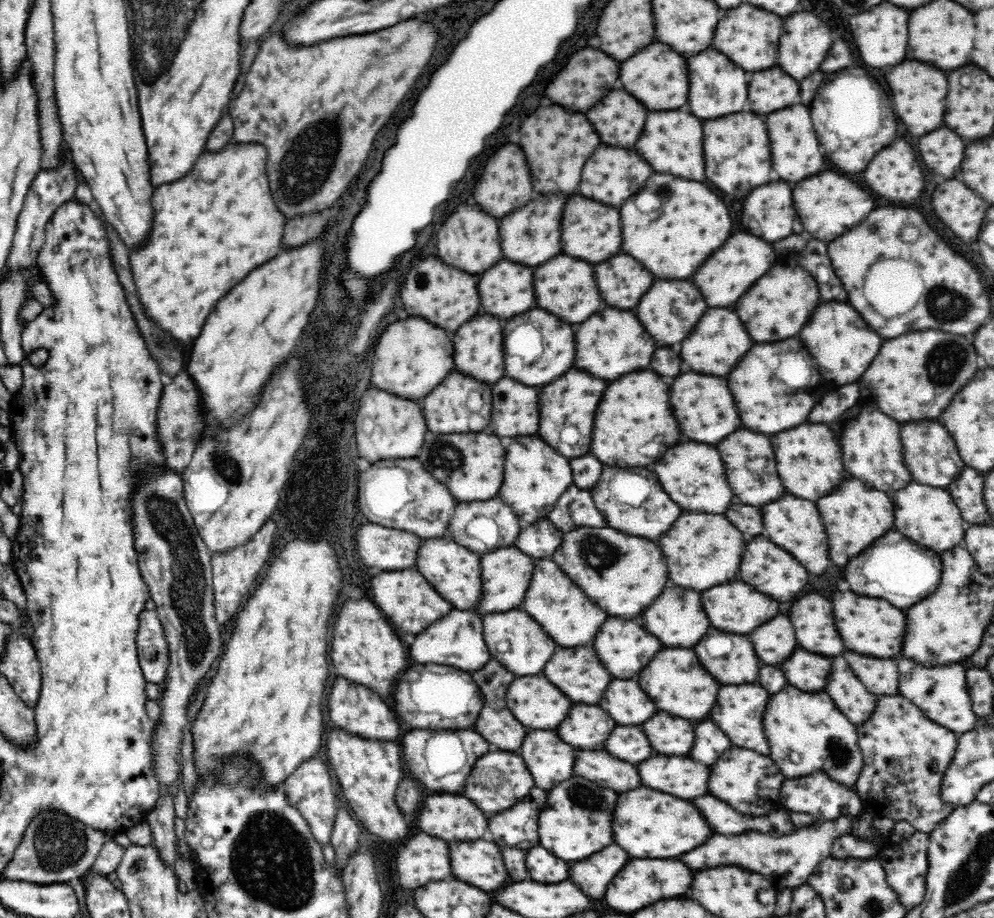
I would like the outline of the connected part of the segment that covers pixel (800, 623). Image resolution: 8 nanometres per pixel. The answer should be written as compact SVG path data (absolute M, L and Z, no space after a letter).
M812 594L798 600L790 608L790 618L802 648L826 656L838 656L846 650L836 630L834 606L828 598Z

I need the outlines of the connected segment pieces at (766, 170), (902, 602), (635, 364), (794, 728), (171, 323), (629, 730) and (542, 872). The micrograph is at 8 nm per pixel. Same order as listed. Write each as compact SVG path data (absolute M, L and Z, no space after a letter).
M736 112L718 120L708 120L704 124L704 150L706 176L722 192L746 196L746 192L752 192L756 186L768 182L772 172L772 148L762 116L754 112Z
M894 529L878 538L876 546L868 547L868 550L856 555L846 564L846 580L856 594L884 598L898 608L908 608L924 600L926 596L930 596L930 592L934 592L934 588L938 588L942 569L941 553L918 546L917 542Z
M604 308L598 310L594 316L590 316L590 320L578 324L576 348L578 348L576 366L584 368L594 376L616 380L624 374L646 370L658 346L656 340L648 334L648 330L638 320L636 312L620 310L620 308Z
M784 688L770 698L766 708L766 736L772 742L772 756L787 779L809 776L821 771L828 779L858 794L864 769L864 755L858 744L858 731L826 692L802 692Z
M231 140L230 144L226 144L220 152L208 152L204 150L202 156L196 160L194 168L180 180L172 182L172 184L160 185L154 190L154 208L156 208L156 218L154 218L154 232L152 232L152 240L148 240L146 248L142 248L140 252L129 252L130 254L130 267L132 267L132 273L136 278L136 284L138 284L138 294L140 294L140 300L144 304L144 308L148 310L148 314L158 320L166 330L170 330L176 338L180 340L190 340L192 336L198 338L202 328L204 328L204 322L206 318L210 316L210 312L216 308L218 300L224 298L236 284L240 284L250 270L258 268L260 264L264 264L266 260L274 258L278 252L284 247L284 226L286 226L286 214L276 206L274 198L272 198L272 190L270 190L270 184L268 184L268 172L266 172L266 160L268 160L268 148L264 144L258 144L258 142L238 142Z
M618 726L610 740L606 742L606 750L622 760L628 760L632 764L644 762L654 754L654 748L646 736L644 730L638 726Z
M542 846L532 848L526 854L526 864L532 880L538 882L562 882L570 878L570 864L566 860L558 860Z

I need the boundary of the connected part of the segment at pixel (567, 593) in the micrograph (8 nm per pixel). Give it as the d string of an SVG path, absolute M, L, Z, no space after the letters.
M551 558L536 559L534 576L524 598L524 608L530 612L560 646L582 646L596 638L600 626L608 614L590 602L590 598L576 586L576 583Z

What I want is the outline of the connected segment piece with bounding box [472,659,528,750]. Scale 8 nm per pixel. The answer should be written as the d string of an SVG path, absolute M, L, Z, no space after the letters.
M490 659L484 668L474 672L472 676L484 695L484 710L474 728L478 728L477 731L481 732L482 736L486 736L486 740L490 740L490 744L498 744L500 750L518 750L524 744L524 738L528 732L526 732L524 724L520 724L516 720L516 716L510 712L510 708L506 704L506 690L510 686L510 682L514 680L514 674L510 672L506 678L504 665L498 659Z

